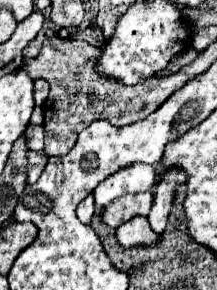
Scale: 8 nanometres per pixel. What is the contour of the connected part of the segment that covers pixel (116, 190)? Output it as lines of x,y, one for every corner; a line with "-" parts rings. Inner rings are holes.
137,164
137,166
129,166
125,170
115,172
113,176
105,178
95,190
95,208
103,210
109,204
113,204
119,196
123,194
135,194
135,192
149,192
155,186
157,180
157,172
153,166
145,166
145,164

